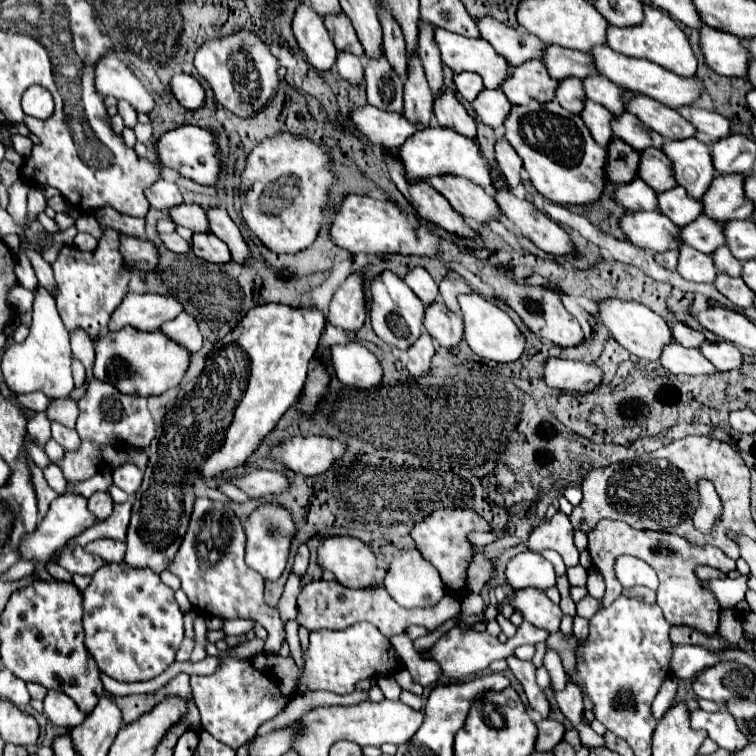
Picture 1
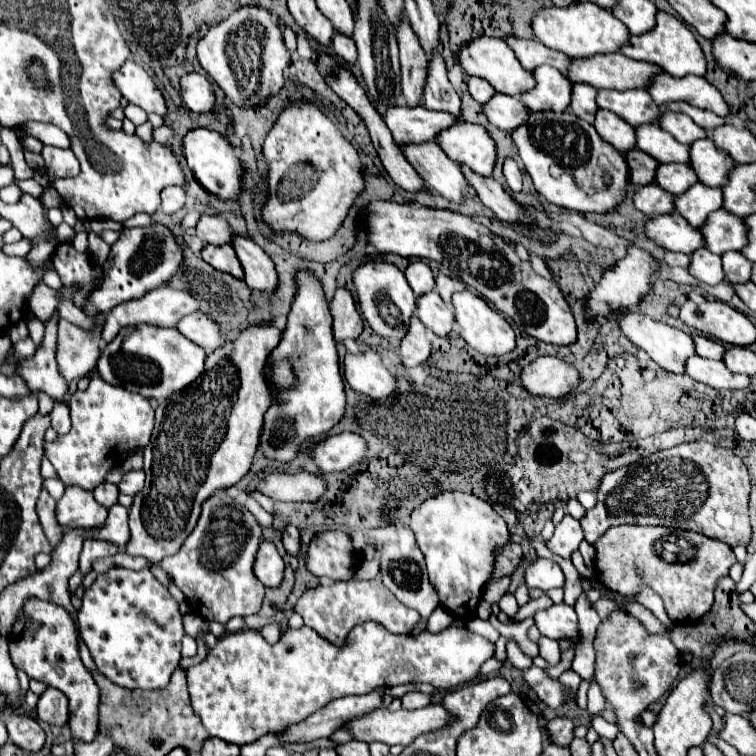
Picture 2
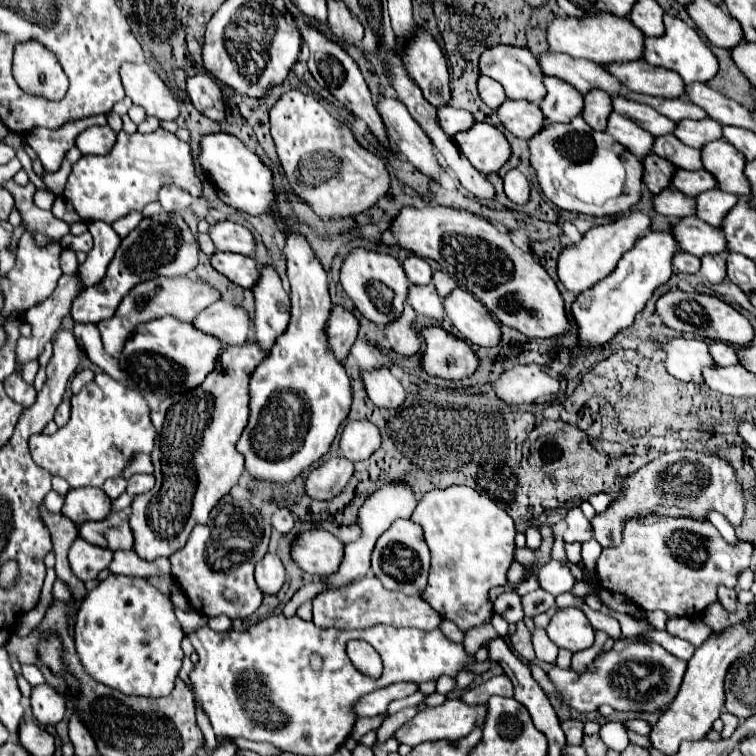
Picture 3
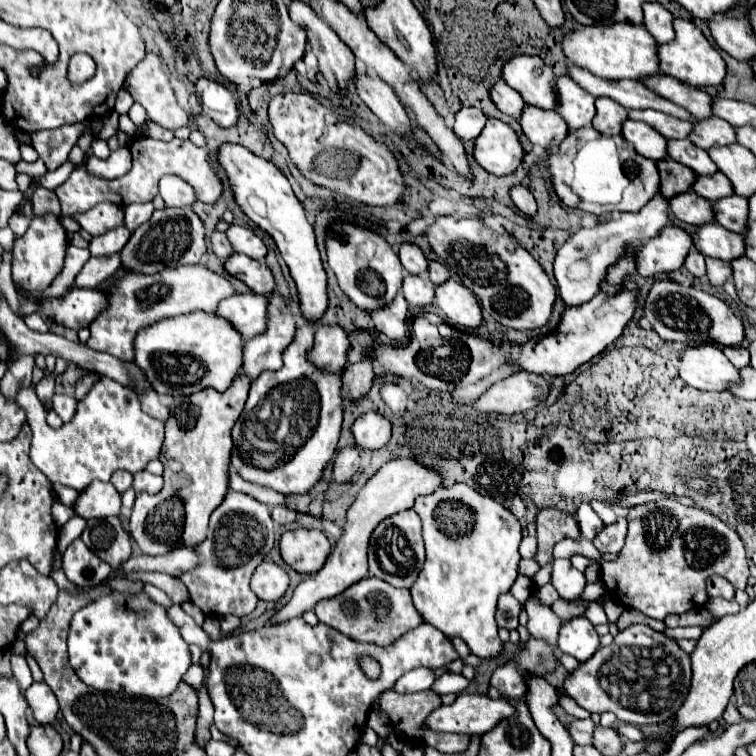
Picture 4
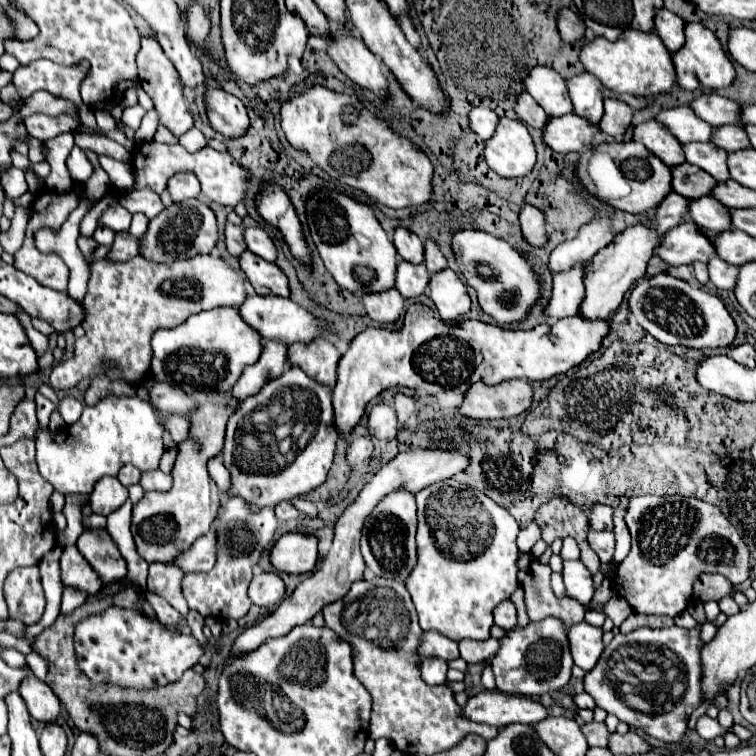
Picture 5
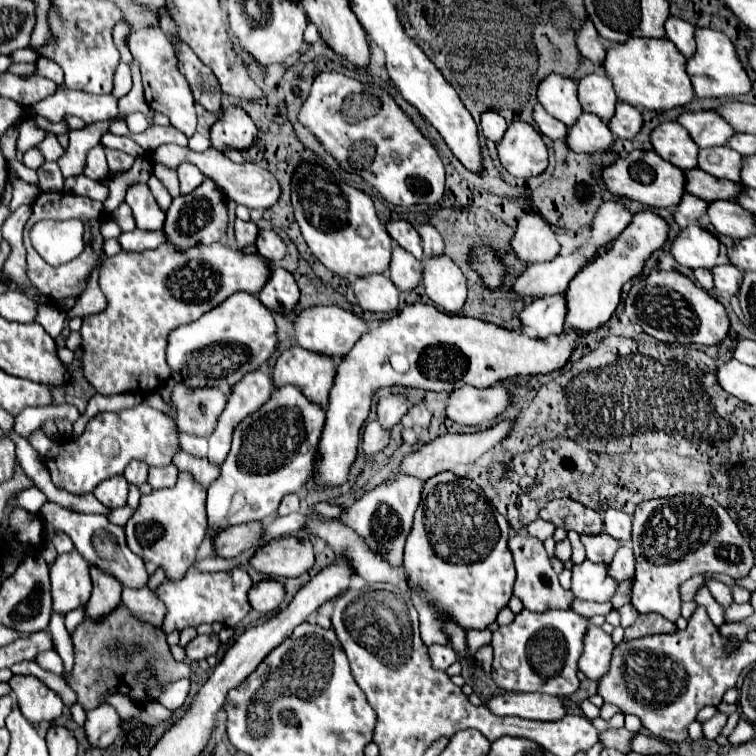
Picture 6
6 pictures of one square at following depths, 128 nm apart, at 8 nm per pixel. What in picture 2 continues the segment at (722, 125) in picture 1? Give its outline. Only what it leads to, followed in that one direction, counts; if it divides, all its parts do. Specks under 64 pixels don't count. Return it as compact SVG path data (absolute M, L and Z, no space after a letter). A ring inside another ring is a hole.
M668 102L662 106L664 110L672 110L672 112L682 112L686 116L690 116L698 126L706 128L708 132L712 132L712 128L724 124L724 120L720 120L720 116L716 116L714 112L708 112L708 110L702 110L702 108L696 108L692 104L684 104L684 102Z

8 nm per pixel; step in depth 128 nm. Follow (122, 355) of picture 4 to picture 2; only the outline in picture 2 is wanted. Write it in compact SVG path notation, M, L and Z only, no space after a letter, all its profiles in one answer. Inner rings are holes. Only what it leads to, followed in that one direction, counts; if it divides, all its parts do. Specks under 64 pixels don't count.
M160 286L154 288L150 292L146 292L142 298L134 298L128 300L116 308L112 308L112 312L106 314L104 318L104 326L102 326L102 340L108 344L116 338L116 334L120 332L120 328L124 326L136 326L136 324L156 324L156 326L176 326L184 316L198 312L200 302L196 296L192 296L186 290L174 290L170 286Z

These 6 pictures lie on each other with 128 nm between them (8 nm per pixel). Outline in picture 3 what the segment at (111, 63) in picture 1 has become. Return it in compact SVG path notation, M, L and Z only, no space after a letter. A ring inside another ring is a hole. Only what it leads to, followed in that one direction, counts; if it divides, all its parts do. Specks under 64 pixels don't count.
M126 62L120 68L120 76L126 96L132 98L134 104L142 106L148 116L154 116L158 120L176 120L180 116L180 108L170 88L160 80L148 62Z

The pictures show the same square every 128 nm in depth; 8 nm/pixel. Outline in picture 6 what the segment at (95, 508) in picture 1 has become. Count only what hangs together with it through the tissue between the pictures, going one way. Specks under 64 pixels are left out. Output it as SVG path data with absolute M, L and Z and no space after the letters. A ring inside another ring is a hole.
M132 460L128 464L128 468L124 470L124 476L126 476L128 482L140 486L140 484L144 484L148 480L148 464L144 464L140 460Z

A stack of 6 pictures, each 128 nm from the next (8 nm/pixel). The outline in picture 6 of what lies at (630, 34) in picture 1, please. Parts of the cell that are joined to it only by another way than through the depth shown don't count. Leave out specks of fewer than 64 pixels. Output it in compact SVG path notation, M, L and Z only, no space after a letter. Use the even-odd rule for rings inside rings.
M696 28L696 56L688 58L688 74L694 84L694 92L698 98L732 98L742 96L752 90L752 82L738 60L736 46L728 36L710 28Z

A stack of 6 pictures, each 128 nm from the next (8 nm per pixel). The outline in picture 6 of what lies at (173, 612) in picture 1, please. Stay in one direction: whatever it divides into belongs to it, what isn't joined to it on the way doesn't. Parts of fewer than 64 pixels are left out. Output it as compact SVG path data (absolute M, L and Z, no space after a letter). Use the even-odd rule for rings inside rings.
M208 634L208 636L196 636L188 646L188 660L202 660L212 654L216 654L220 648L220 638L218 634Z

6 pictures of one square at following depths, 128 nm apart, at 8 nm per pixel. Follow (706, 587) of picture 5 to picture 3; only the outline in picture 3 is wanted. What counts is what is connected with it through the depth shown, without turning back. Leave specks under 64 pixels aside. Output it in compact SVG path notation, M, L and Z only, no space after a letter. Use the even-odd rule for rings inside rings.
M718 586L718 600L722 602L722 606L726 610L736 610L736 590L734 588L726 588L726 586Z

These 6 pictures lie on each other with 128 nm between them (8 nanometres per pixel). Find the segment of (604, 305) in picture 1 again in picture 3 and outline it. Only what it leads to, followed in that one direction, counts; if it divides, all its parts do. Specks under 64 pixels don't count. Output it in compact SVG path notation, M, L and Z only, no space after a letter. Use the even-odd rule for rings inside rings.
M676 338L664 344L664 352L668 372L682 382L704 384L702 370L716 366L714 358L710 356L710 344L706 340Z

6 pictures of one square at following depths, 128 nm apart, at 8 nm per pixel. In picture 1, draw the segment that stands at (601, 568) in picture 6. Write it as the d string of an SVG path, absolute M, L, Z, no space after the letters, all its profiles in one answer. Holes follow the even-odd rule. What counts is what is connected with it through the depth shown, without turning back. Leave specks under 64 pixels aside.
M524 552L514 556L506 566L506 578L512 588L538 588L546 590L556 584L554 566L538 552Z

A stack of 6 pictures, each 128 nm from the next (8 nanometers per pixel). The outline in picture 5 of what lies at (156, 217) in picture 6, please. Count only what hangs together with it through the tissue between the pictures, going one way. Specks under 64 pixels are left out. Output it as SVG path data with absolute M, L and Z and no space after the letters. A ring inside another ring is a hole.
M102 156L102 158L100 158L100 164L102 164L102 168L108 172L112 186L114 186L120 194L128 194L128 192L132 190L132 186L134 186L134 174L132 174L132 166L130 166L130 164L112 160L112 158L108 158L108 156ZM134 214L132 216L132 226L130 226L130 234L134 234L134 236L144 236L146 234L146 230L148 230L148 216L144 216L144 214Z

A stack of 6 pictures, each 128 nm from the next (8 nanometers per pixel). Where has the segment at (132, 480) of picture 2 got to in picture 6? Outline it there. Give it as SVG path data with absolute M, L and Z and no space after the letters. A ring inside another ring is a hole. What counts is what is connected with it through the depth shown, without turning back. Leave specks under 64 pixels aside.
M174 464L154 466L154 468L150 468L148 482L156 490L158 488L172 488L172 484L176 484L176 476L178 476L178 468Z

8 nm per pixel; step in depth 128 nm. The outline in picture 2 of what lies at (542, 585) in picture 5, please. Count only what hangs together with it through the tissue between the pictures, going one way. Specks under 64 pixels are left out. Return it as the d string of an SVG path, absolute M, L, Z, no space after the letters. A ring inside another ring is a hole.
M540 638L540 640L538 640L538 646L540 646L540 656L542 656L550 666L554 666L554 664L560 662L558 642L548 640L548 638Z

